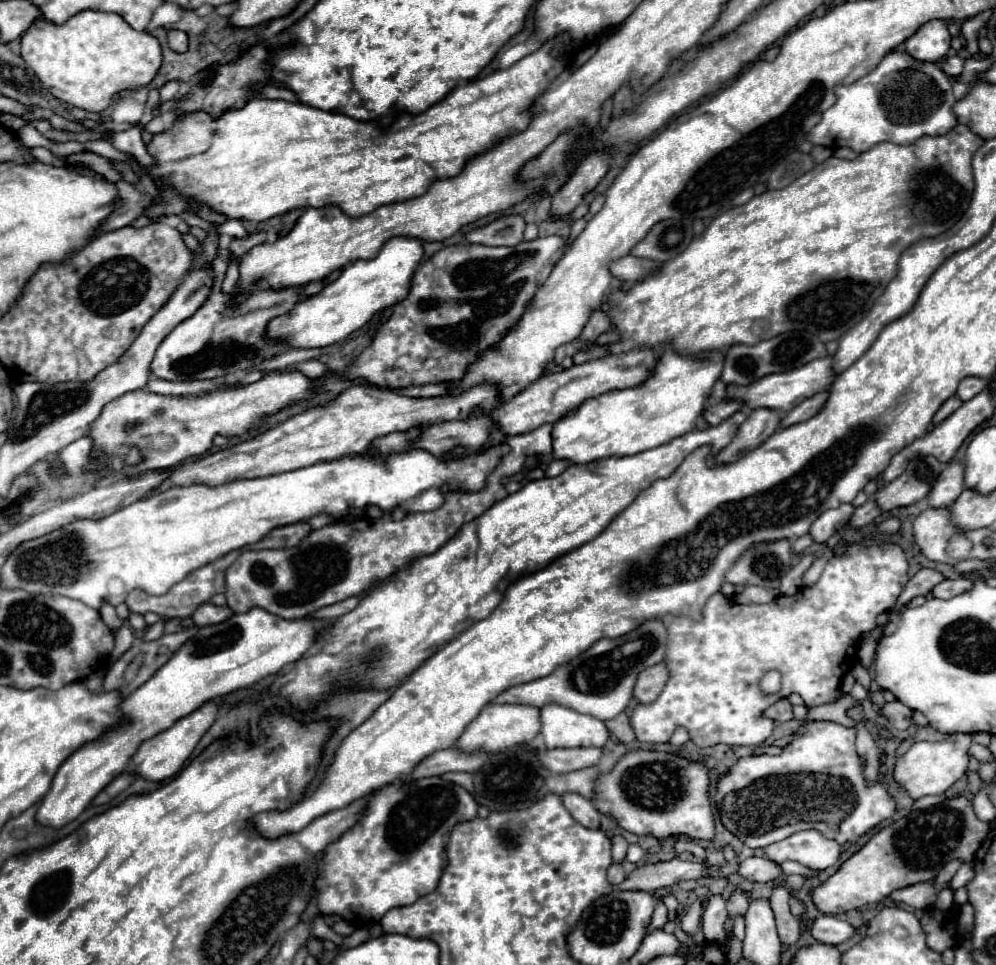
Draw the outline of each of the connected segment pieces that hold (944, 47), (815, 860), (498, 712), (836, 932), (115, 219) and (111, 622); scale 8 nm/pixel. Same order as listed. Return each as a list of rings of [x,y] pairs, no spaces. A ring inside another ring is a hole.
[[[934,19],[922,25],[910,39],[906,39],[906,53],[912,55],[916,61],[938,61],[950,49],[950,33],[946,23]]]
[[[810,829],[810,831],[798,831],[778,843],[772,843],[764,851],[778,865],[790,859],[810,869],[826,869],[838,861],[840,845],[824,837],[820,831]]]
[[[490,703],[486,705],[480,715],[470,721],[464,729],[464,733],[458,739],[458,749],[464,753],[498,753],[504,751],[506,747],[514,747],[518,743],[528,743],[540,733],[540,709],[536,707],[526,707],[526,705],[496,705]]]
[[[820,915],[810,923],[810,935],[828,945],[840,945],[846,943],[854,935],[854,927],[848,921],[842,921],[832,915]]]
[[[116,181],[114,183],[118,189],[118,197],[120,197],[120,207],[114,209],[98,227],[98,231],[116,231],[122,229],[126,225],[130,225],[138,215],[144,213],[144,209],[150,205],[150,197],[146,197],[146,193],[138,191],[136,187],[132,187],[130,183],[124,181]]]
[[[102,605],[102,607],[100,607],[100,615],[102,615],[104,623],[106,623],[112,631],[116,631],[116,629],[122,625],[122,621],[118,619],[118,615],[116,615],[116,611],[114,611],[112,605]]]

